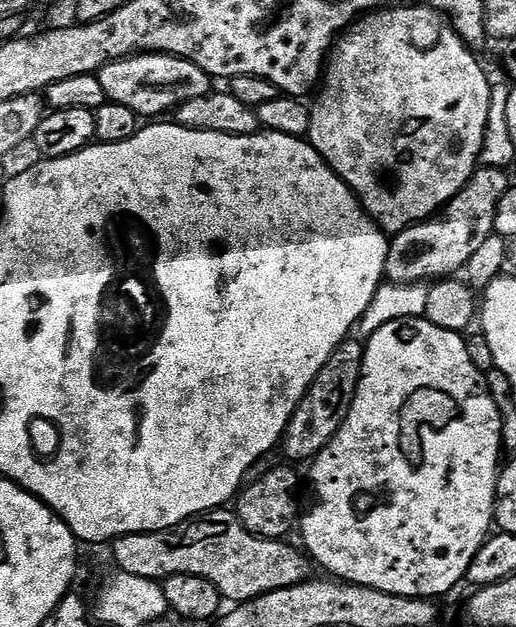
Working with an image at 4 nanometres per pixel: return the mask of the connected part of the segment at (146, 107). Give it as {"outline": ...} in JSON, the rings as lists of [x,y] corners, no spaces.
{"outline":[[[134,54],[132,58],[123,58],[116,62],[109,62],[96,73],[99,84],[103,84],[106,99],[115,104],[124,104],[131,108],[142,119],[153,120],[156,114],[176,111],[177,107],[187,104],[187,100],[199,100],[199,96],[207,96],[215,85],[214,79],[199,64],[174,54]]]}

